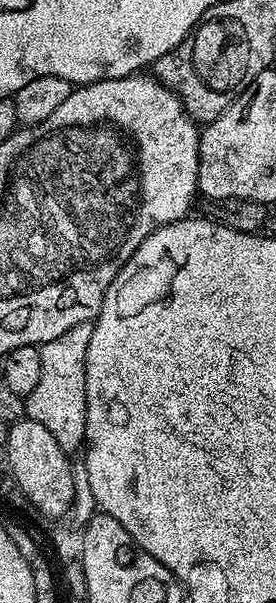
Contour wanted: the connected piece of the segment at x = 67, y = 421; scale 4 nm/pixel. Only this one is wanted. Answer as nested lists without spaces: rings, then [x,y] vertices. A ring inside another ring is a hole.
[[[93,323],[78,324],[73,330],[65,330],[61,338],[53,338],[53,342],[45,342],[40,348],[41,379],[33,394],[25,397],[25,416],[33,422],[41,422],[53,438],[57,438],[57,446],[61,446],[68,454],[84,447],[87,439],[87,391],[85,390],[85,358],[89,354],[89,338],[93,338]]]

